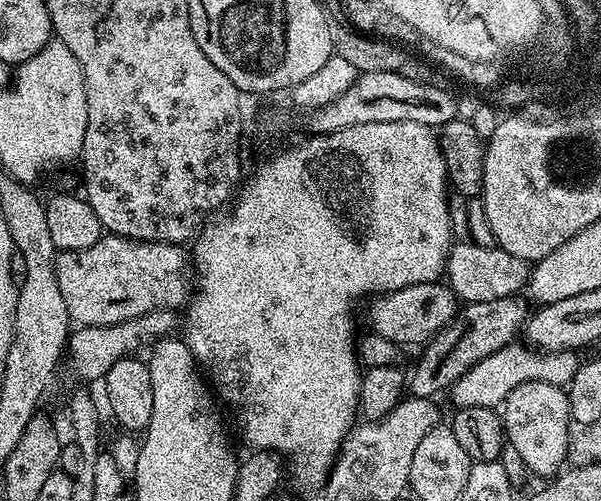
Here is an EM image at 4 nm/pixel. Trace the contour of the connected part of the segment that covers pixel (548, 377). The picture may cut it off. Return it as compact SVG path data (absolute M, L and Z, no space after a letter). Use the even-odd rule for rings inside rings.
M515 340L508 343L500 352L492 352L492 356L484 356L480 364L468 368L460 380L451 386L448 398L451 398L457 409L464 408L498 408L506 401L506 397L520 384L529 382L543 382L563 388L569 387L572 376L578 371L580 365L579 355L572 350L540 350L529 344Z

